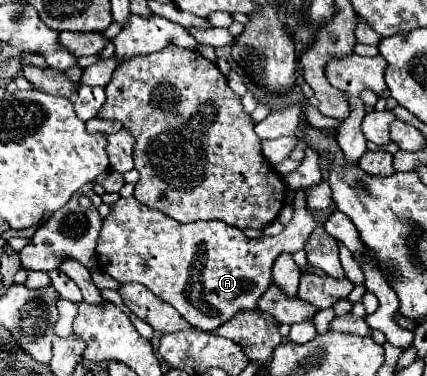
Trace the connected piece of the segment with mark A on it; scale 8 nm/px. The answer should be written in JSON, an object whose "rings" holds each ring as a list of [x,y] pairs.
{"rings":[[[120,197],[114,205],[110,205],[110,215],[104,219],[102,235],[98,237],[96,257],[100,271],[106,271],[118,283],[142,283],[156,297],[170,303],[188,323],[202,331],[212,331],[214,327],[226,323],[230,315],[240,309],[256,309],[256,301],[272,283],[272,265],[274,259],[286,251],[296,253],[304,247],[306,239],[312,235],[316,227],[326,223],[326,219],[336,211],[336,203],[332,203],[324,211],[314,211],[310,207],[296,209],[292,221],[286,229],[276,237],[260,237],[250,239],[238,227],[232,227],[224,221],[194,221],[194,223],[178,223],[172,217],[144,207],[138,199]]]}

